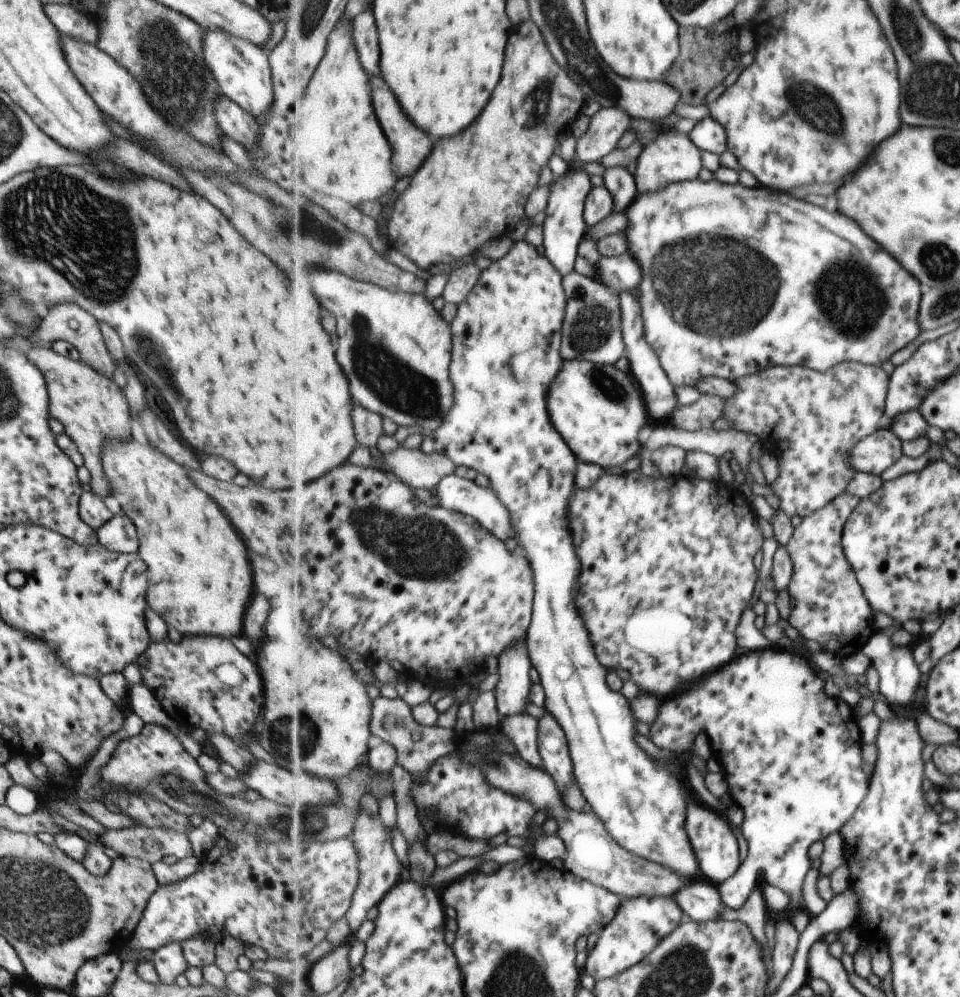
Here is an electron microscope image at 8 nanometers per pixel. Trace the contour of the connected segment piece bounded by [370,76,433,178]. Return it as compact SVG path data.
M371 76L371 78L370 85L372 86L373 98L375 98L375 110L379 110L379 120L383 122L383 128L387 130L387 138L391 138L391 146L395 146L395 172L399 178L413 176L421 168L421 164L429 158L429 154L433 150L433 142L431 142L429 134L419 130L409 120L409 116L403 112L397 96L387 86L387 82L379 77Z

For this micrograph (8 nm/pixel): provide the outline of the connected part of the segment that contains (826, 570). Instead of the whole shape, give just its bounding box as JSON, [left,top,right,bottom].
[788,492,878,656]

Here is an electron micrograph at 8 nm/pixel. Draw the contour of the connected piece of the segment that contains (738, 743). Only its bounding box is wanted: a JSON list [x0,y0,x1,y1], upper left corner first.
[649,645,872,913]

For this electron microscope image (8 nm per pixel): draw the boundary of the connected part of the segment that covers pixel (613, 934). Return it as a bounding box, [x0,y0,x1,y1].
[583,897,687,981]

